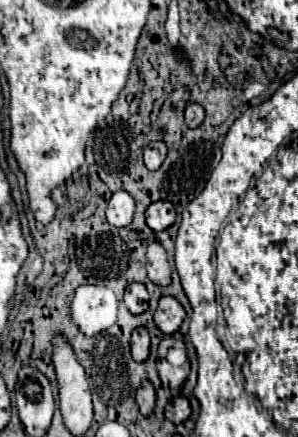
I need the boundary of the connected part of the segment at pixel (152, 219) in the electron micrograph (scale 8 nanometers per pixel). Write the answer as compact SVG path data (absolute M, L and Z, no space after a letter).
M154 202L146 210L146 224L154 232L166 230L168 226L172 226L174 218L176 218L176 212L174 212L174 206L170 202Z

